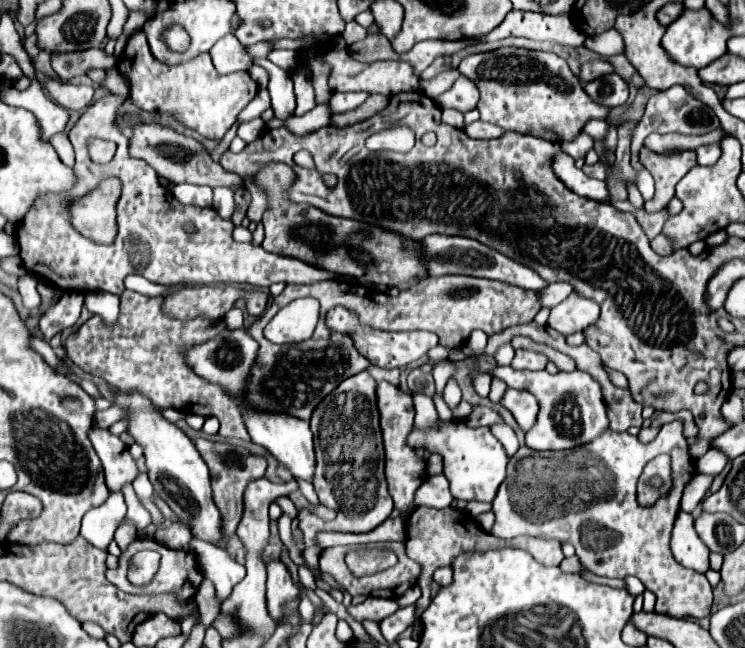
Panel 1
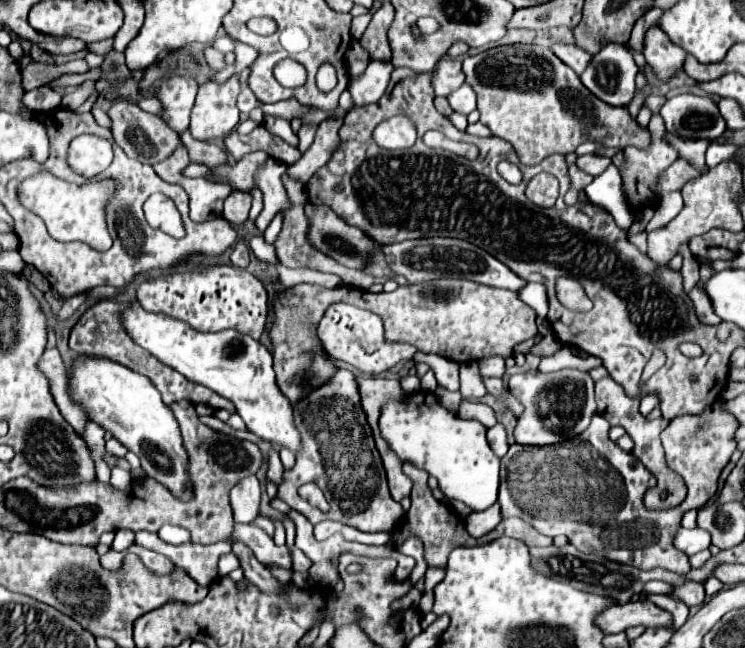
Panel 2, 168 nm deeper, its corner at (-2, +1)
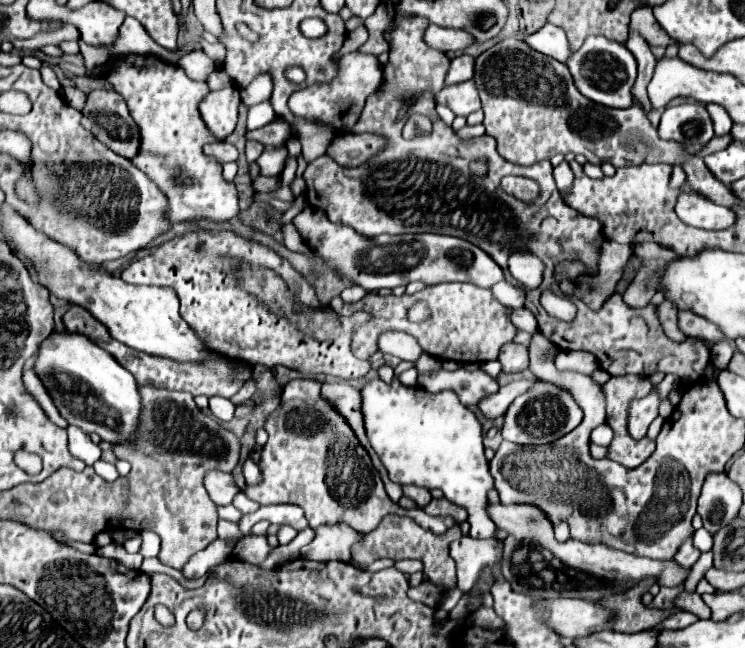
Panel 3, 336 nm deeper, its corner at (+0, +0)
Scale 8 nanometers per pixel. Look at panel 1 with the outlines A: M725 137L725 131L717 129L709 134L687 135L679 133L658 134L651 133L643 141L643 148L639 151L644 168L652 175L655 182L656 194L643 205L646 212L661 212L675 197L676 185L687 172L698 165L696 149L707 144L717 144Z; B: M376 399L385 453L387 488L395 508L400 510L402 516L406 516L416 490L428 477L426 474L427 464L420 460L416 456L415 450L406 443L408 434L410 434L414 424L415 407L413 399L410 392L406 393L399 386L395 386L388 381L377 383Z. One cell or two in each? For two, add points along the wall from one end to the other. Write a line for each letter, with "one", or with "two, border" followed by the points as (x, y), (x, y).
A: two, border (643, 148), (645, 147), (659, 154), (670, 154), (685, 149), (694, 151)
B: one

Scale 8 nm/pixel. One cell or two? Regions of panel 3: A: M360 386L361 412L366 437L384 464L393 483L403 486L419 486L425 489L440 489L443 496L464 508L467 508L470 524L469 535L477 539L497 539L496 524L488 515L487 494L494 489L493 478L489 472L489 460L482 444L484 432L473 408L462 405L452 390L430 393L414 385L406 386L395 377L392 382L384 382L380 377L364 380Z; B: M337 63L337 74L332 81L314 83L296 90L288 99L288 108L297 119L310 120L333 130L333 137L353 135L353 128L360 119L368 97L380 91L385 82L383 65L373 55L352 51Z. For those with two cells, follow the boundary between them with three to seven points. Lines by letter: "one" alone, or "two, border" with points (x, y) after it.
A: one
B: one

